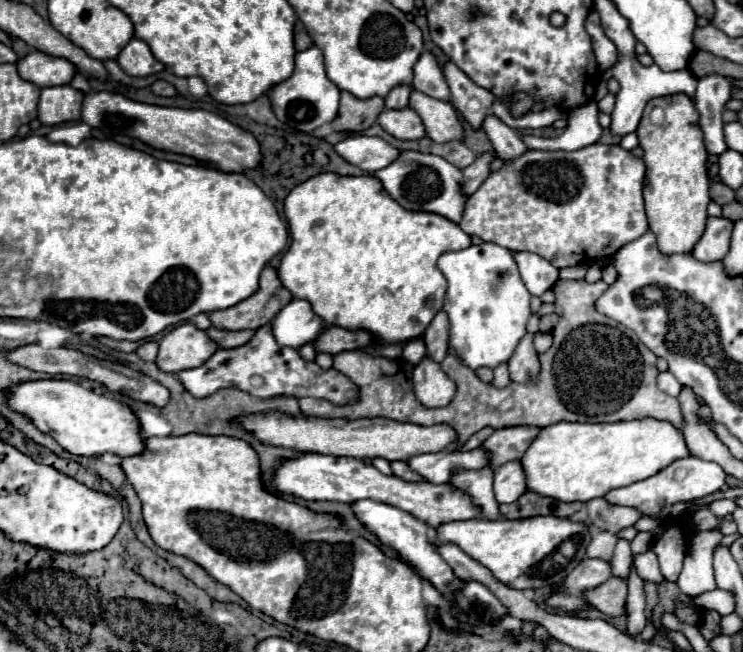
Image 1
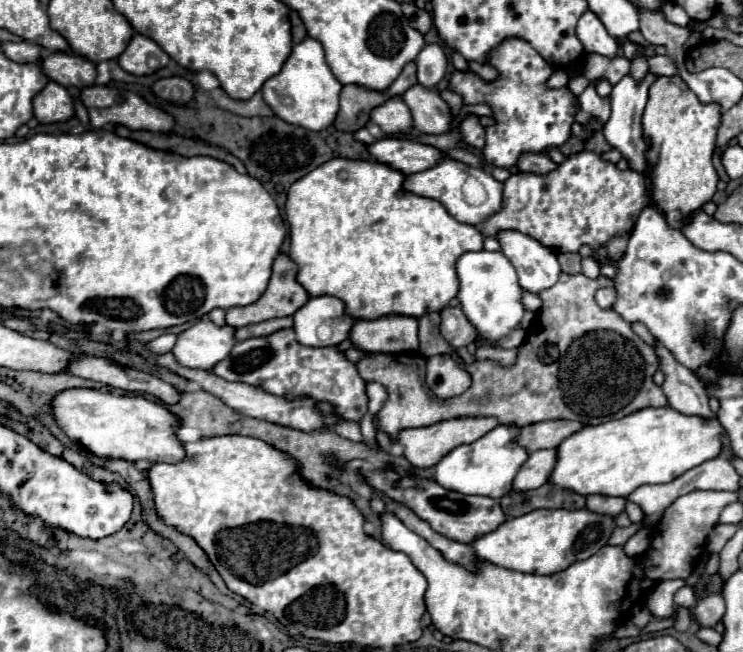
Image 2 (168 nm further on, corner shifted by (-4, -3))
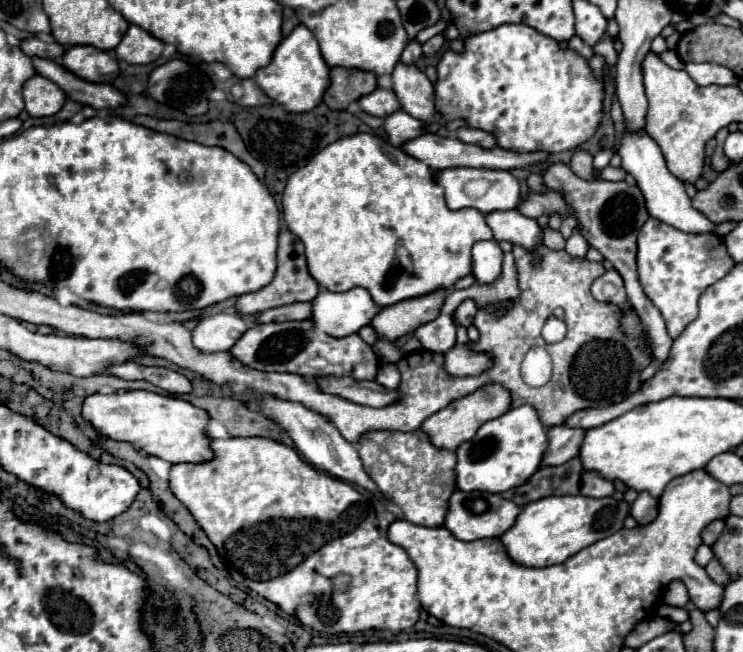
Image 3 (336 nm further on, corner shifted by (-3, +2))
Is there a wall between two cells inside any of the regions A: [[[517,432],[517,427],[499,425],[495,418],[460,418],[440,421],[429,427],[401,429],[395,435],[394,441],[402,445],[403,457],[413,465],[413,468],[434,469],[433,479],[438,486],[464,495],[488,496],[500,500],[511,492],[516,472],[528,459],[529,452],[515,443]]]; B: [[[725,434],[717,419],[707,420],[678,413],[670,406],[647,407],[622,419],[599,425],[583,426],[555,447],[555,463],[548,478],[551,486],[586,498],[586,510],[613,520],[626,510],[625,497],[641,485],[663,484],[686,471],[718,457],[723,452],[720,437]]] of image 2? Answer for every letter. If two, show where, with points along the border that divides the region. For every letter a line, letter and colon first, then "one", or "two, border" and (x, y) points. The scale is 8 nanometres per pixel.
A: two, border (498, 425), (472, 442), (460, 444), (447, 451), (434, 464), (434, 468)
B: two, border (585, 497), (588, 494), (604, 494), (624, 498)

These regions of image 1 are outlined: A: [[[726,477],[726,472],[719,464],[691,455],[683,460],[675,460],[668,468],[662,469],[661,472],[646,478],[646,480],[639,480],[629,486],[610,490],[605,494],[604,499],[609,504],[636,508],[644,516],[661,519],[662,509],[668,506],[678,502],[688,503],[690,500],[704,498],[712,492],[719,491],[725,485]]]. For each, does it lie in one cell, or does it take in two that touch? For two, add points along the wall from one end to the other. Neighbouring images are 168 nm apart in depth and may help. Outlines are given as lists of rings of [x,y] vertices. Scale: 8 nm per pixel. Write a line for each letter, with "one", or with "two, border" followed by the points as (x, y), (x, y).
A: one

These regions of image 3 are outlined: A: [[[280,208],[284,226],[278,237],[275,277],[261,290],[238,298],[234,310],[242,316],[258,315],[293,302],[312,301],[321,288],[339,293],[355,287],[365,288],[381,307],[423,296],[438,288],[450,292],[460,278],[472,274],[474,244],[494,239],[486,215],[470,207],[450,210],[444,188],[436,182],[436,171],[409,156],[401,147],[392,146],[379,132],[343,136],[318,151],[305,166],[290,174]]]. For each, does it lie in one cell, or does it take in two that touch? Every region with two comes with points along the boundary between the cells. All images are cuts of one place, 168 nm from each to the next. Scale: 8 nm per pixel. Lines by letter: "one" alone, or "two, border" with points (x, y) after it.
A: two, border (284, 226), (302, 243), (308, 272), (321, 287)

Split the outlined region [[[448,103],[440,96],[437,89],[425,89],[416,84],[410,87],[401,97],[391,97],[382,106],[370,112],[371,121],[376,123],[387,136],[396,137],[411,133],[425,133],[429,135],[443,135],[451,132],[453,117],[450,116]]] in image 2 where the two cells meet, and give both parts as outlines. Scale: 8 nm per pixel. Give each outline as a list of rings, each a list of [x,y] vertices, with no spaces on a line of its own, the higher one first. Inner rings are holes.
[[[416,84],[401,99],[411,111],[414,133],[443,135],[452,131],[451,123],[454,119],[450,116],[450,107],[436,88],[425,89]]]
[[[401,97],[387,99],[382,106],[370,112],[370,117],[387,136],[396,137],[414,133],[411,111]]]

